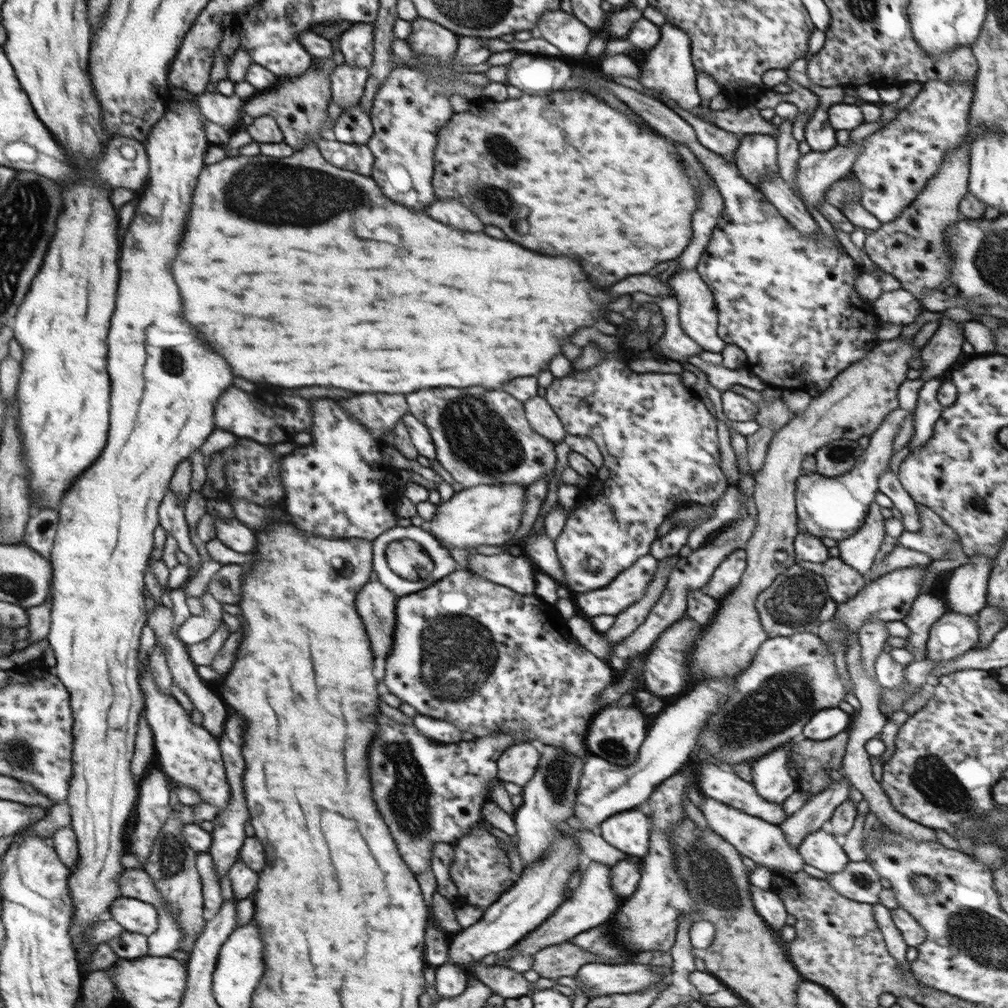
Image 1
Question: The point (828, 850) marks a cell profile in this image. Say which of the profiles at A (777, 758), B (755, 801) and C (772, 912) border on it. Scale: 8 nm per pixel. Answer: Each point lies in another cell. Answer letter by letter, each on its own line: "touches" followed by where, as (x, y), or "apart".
A: apart
B: apart
C: apart

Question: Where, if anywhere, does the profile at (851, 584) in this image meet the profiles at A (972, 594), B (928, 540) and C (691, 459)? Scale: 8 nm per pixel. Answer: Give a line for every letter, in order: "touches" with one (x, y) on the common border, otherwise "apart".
A: apart
B: apart
C: apart

